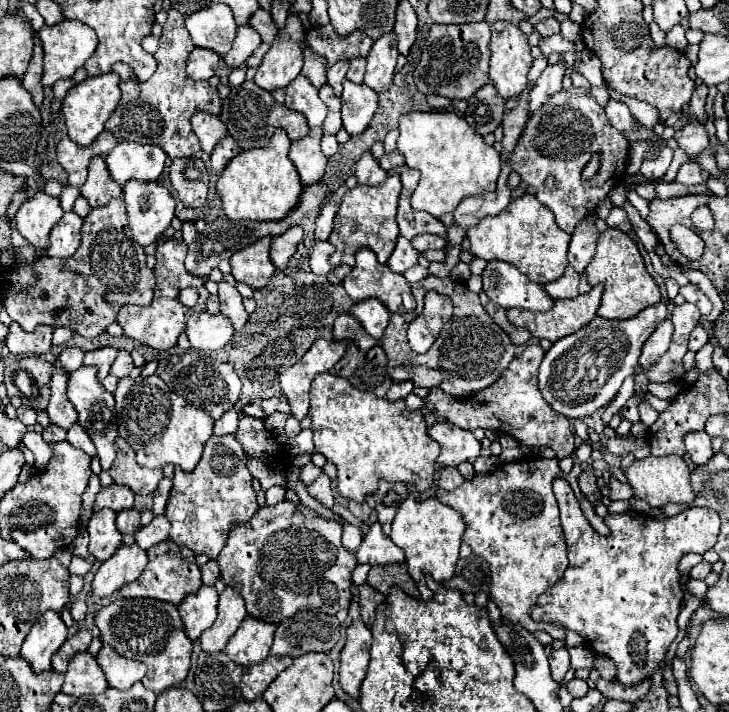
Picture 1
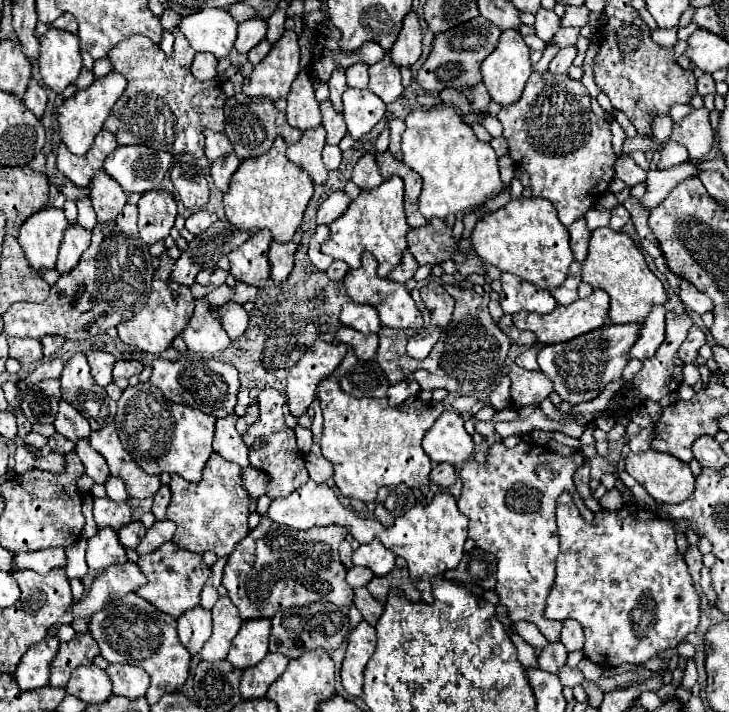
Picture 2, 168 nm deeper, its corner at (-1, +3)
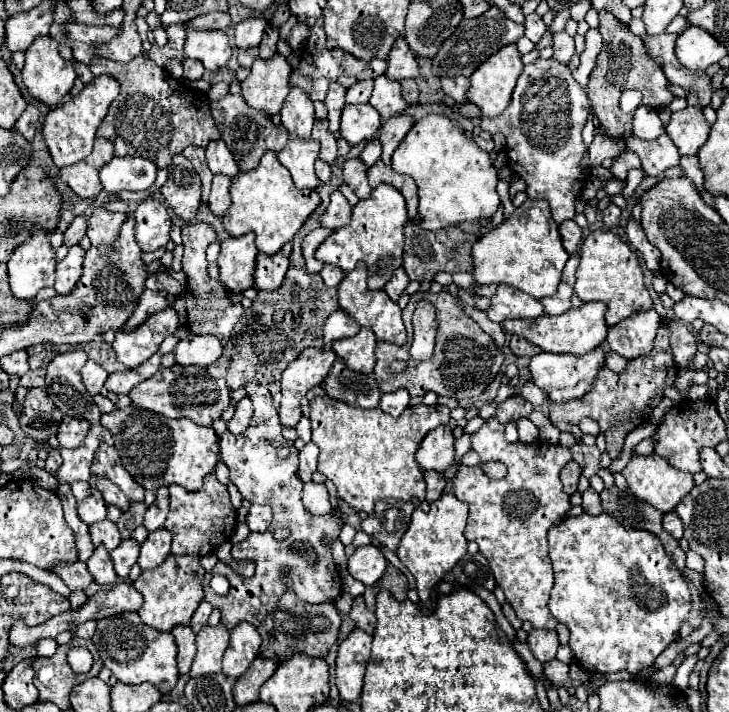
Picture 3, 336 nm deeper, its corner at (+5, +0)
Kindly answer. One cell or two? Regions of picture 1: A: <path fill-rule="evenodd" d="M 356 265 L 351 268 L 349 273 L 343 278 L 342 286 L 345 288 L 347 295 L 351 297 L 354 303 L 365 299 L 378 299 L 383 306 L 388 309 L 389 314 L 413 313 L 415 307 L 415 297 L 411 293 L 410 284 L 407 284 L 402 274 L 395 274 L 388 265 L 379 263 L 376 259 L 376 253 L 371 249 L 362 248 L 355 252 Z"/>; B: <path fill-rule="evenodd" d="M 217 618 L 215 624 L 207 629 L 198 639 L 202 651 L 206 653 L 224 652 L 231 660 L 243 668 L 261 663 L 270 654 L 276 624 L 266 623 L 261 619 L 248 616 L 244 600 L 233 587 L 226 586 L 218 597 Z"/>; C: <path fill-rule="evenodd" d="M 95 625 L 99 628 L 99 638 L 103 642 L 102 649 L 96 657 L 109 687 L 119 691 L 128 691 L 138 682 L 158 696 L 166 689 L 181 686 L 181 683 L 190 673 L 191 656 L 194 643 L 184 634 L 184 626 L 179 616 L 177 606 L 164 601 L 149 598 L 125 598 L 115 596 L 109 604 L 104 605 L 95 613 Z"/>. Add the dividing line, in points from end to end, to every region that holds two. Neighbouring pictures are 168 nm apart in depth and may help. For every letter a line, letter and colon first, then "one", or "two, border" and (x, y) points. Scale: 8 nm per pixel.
A: one
B: two, border (248, 616), (238, 625), (228, 639), (224, 646), (224, 651)
C: two, border (104, 645), (109, 645), (123, 657), (139, 660), (145, 667), (142, 681)

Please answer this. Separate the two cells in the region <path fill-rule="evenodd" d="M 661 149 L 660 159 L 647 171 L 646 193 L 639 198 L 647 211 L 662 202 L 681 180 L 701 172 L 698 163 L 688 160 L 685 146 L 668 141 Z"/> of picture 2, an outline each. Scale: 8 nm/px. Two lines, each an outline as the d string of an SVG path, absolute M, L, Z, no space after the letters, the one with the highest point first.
M668 141L661 148L660 159L654 164L657 170L666 170L676 166L677 164L687 162L688 152L685 146L674 141Z
M690 160L666 170L657 170L654 165L651 165L649 169L645 182L646 193L639 198L647 211L662 202L681 180L697 176L701 172L698 163L690 162Z

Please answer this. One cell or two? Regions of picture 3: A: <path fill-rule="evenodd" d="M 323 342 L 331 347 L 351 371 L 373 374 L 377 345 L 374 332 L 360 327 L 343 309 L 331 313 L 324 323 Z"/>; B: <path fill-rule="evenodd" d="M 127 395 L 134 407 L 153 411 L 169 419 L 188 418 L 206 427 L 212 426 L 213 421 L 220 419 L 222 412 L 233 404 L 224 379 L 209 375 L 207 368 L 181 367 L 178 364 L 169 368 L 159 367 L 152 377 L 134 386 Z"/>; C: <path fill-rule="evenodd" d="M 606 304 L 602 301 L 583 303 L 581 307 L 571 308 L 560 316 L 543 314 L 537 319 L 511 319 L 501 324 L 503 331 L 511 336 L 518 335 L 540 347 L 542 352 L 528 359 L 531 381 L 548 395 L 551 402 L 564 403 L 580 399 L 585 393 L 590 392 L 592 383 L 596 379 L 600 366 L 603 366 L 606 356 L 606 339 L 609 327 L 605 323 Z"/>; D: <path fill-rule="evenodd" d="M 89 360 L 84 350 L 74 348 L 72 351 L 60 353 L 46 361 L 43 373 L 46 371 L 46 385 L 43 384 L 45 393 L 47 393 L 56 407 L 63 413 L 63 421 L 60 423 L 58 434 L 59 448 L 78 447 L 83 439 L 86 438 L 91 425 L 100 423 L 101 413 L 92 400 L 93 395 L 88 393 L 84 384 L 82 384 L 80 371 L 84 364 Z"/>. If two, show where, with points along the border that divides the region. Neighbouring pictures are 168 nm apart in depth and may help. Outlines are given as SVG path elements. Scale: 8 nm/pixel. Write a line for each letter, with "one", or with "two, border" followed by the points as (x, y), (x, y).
A: two, border (361, 327), (352, 336), (335, 340), (330, 346)
B: one
C: two, border (603, 346), (600, 345), (580, 356), (547, 351), (542, 352)
D: two, border (63, 416), (73, 415), (83, 418), (90, 425)

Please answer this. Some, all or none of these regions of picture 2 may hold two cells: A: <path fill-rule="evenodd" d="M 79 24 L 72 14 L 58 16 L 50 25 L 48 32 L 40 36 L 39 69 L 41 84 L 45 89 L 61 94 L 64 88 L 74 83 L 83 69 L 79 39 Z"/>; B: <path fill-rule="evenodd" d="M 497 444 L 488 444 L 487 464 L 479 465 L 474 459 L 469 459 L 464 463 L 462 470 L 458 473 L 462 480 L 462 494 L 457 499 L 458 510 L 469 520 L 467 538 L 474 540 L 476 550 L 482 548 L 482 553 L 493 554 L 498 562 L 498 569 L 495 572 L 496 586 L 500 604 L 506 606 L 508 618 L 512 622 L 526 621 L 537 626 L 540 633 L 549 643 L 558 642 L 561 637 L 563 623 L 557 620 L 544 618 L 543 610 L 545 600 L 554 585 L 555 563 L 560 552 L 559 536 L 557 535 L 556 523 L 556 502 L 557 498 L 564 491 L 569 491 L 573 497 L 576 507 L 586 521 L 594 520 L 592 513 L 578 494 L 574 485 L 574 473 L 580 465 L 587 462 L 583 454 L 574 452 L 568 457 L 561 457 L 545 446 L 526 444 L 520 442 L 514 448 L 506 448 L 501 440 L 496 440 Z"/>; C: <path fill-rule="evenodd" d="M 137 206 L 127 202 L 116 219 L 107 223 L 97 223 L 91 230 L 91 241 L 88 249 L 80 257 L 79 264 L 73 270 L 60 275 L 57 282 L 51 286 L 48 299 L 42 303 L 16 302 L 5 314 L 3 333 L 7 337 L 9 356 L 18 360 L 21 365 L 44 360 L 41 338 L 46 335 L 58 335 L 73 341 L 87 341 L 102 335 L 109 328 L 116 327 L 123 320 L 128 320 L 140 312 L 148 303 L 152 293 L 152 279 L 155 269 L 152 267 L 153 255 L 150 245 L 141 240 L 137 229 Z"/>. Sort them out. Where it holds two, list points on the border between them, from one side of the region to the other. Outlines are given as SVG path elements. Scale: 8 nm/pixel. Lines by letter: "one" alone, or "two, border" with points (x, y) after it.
A: two, border (50, 26), (64, 30), (77, 34)
B: one
C: two, border (7, 337), (18, 336), (40, 339)

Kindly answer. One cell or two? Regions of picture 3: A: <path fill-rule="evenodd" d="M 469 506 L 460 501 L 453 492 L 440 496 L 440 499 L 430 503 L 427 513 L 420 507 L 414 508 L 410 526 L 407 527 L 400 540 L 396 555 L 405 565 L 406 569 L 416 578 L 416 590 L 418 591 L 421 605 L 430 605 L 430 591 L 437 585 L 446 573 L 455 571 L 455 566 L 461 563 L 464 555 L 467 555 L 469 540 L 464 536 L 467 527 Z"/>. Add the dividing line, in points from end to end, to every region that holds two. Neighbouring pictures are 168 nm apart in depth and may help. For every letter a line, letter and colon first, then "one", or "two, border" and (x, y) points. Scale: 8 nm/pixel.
A: one

